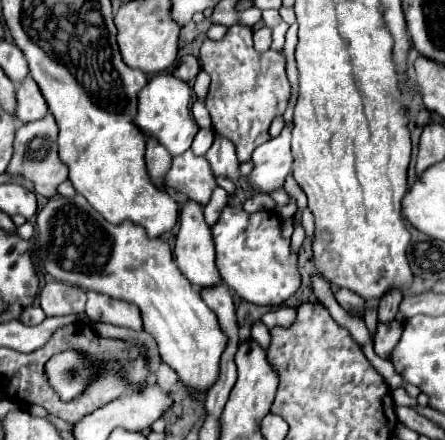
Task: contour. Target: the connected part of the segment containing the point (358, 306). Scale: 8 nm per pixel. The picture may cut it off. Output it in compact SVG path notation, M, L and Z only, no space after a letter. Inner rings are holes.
M339 288L339 290L335 292L335 298L337 298L337 302L339 302L345 310L359 310L359 314L363 314L363 304L365 304L365 300L363 300L361 296L357 296L355 292L351 292L351 290L347 290L347 288Z

